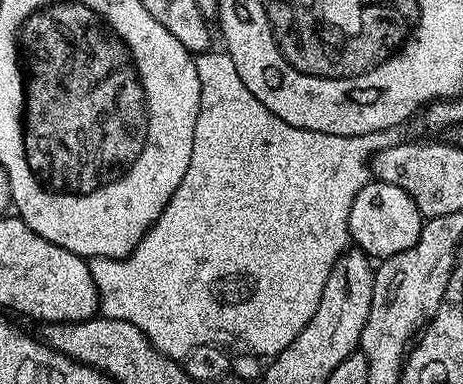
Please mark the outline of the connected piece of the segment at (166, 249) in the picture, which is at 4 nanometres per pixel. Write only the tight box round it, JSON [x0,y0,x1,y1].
[89,51,380,359]

